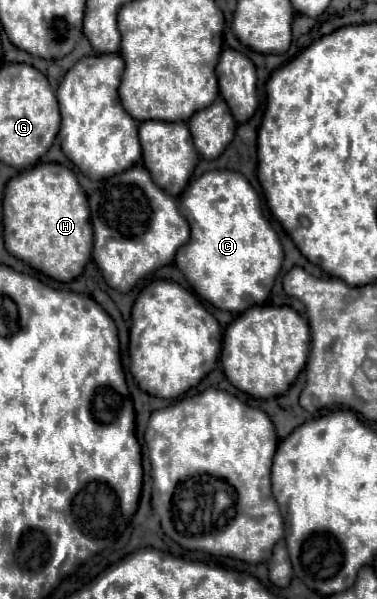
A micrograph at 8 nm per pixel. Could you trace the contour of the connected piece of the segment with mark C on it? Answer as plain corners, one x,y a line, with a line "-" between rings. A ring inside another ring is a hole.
206,171
202,177
190,183
188,191
180,195
180,211
190,223
190,241
180,247
176,255
176,267
182,271
186,281
194,287
196,295
212,303
216,309
230,313
244,313
248,307
264,305
276,275
280,273
284,251
276,231
264,219
260,211
260,199
254,187
238,171

